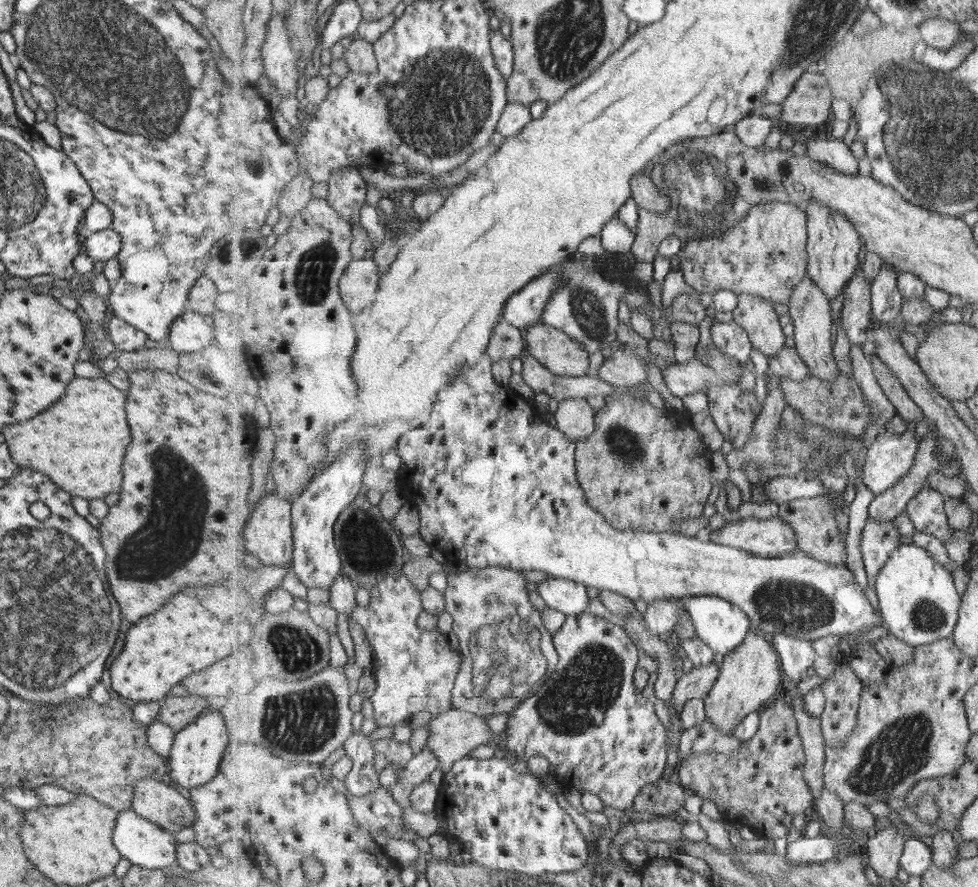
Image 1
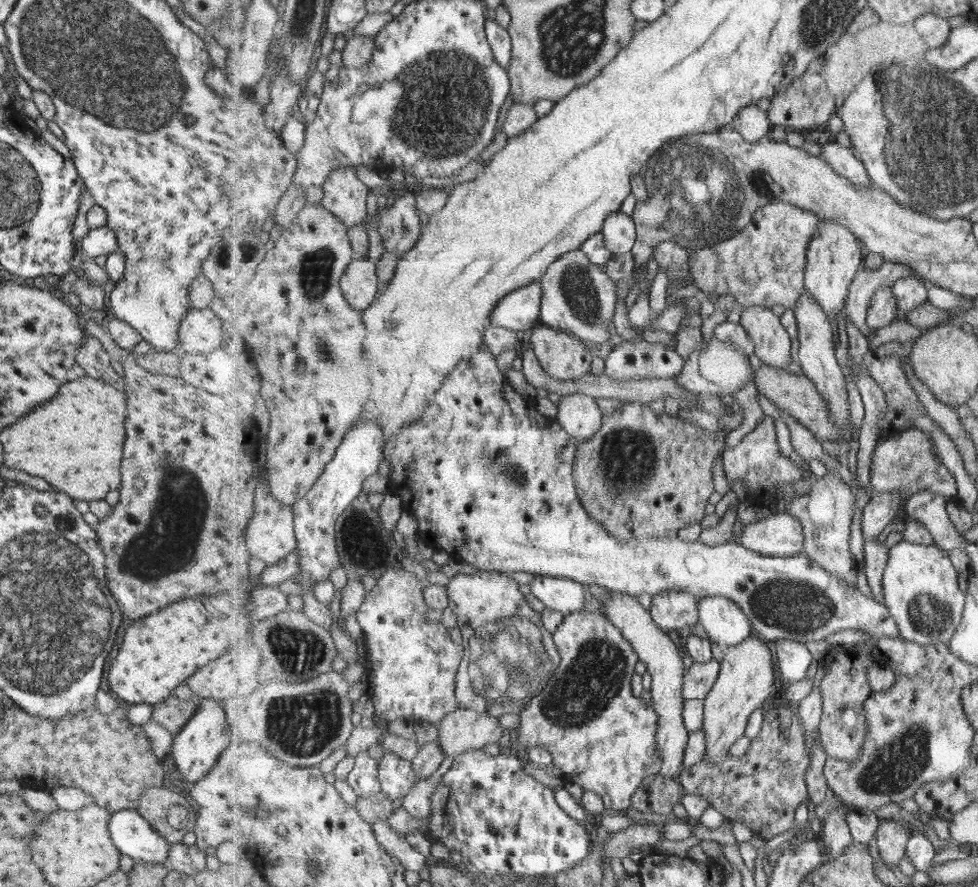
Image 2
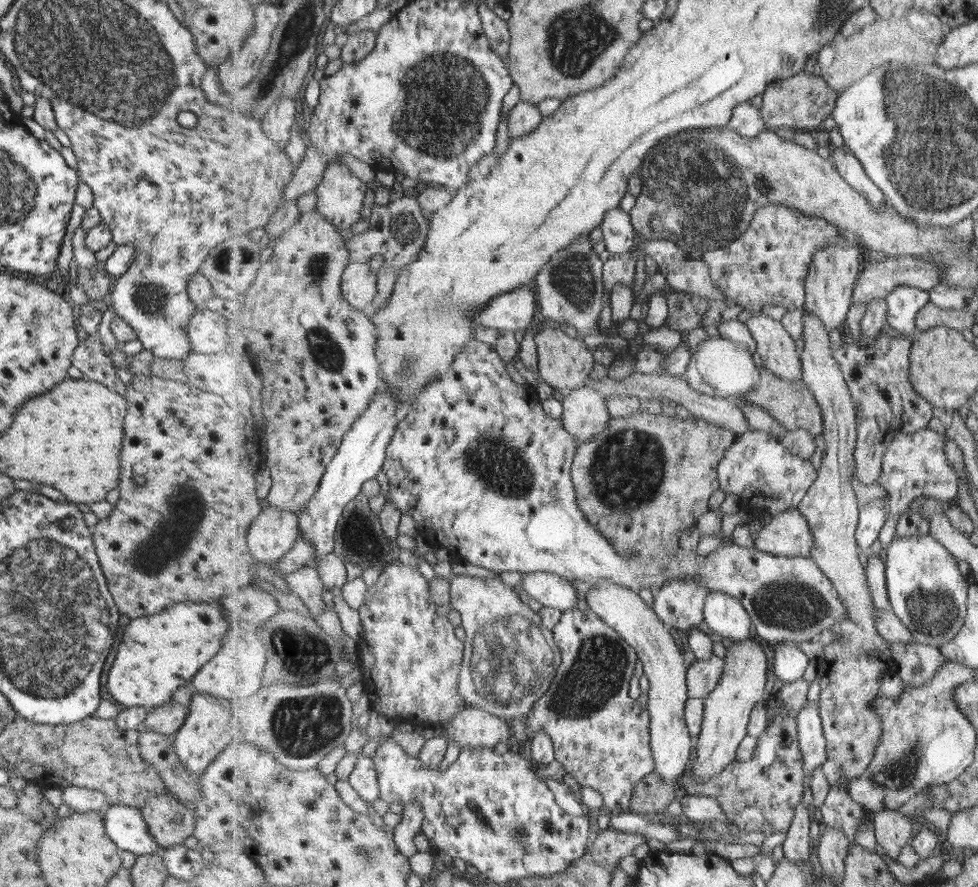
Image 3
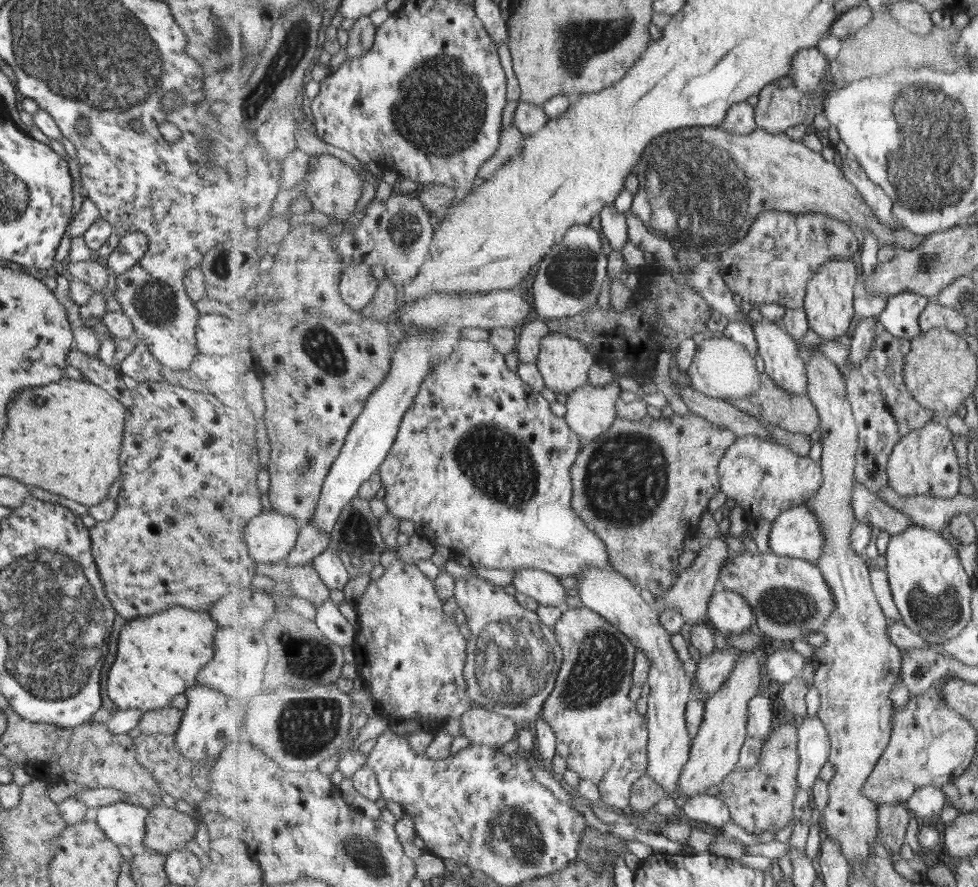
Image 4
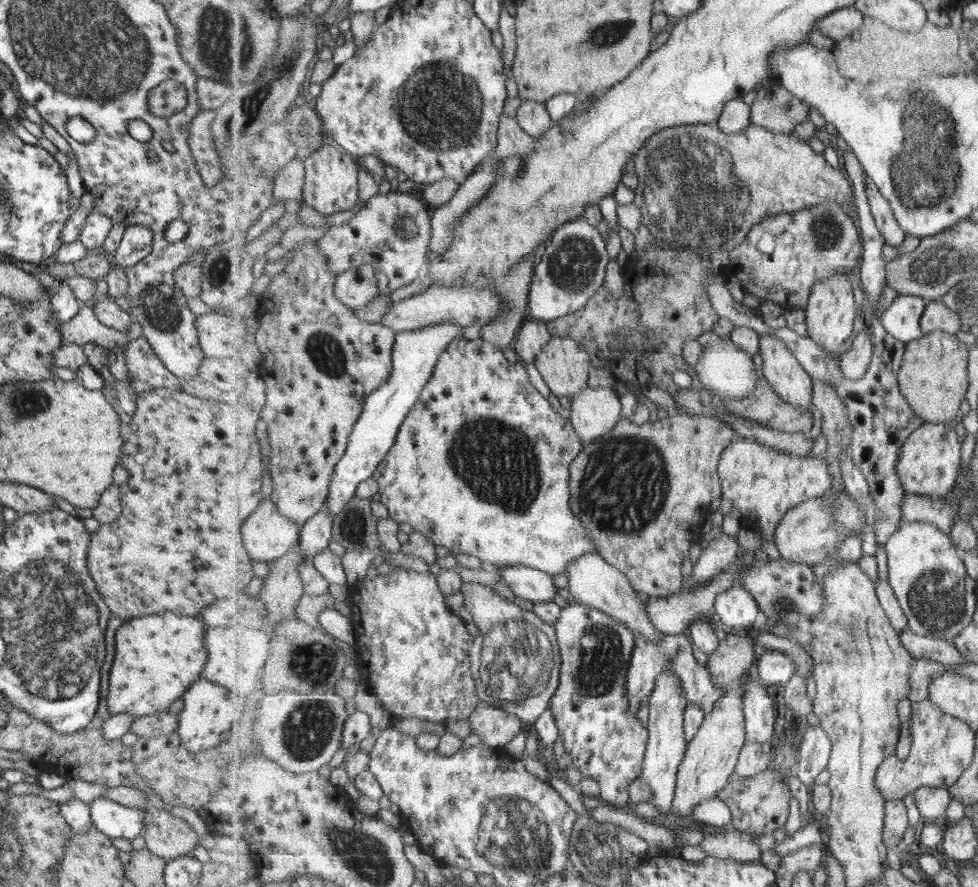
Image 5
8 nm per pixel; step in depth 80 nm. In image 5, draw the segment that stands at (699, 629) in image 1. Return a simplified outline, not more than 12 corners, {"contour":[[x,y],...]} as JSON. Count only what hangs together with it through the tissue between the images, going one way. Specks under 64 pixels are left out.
{"contour":[[741,584],[718,594],[713,610],[727,631],[749,629],[762,610]]}

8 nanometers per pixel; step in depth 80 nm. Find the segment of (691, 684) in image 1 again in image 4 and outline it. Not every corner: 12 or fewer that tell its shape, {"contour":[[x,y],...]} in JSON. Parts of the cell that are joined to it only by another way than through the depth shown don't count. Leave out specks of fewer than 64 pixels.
{"contour":[[726,645],[702,657],[696,678],[705,693],[725,686],[741,650]]}

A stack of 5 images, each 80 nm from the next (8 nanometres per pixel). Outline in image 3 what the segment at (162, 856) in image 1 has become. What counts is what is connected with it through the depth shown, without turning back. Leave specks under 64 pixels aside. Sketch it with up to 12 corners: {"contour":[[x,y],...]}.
{"contour":[[121,803],[100,812],[120,851],[160,858],[138,808]]}

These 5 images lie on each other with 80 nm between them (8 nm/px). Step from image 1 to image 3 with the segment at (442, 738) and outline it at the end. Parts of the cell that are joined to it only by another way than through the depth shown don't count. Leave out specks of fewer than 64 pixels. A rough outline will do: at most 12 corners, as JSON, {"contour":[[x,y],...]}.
{"contour":[[479,707],[443,728],[461,747],[512,740],[508,719]]}

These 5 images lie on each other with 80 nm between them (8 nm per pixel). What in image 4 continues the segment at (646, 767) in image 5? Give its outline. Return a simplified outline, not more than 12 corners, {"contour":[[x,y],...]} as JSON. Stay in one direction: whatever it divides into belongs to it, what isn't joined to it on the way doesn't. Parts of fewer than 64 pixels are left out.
{"contour":[[589,567],[583,606],[651,660],[648,776],[669,796],[690,760],[692,681],[654,603]]}

